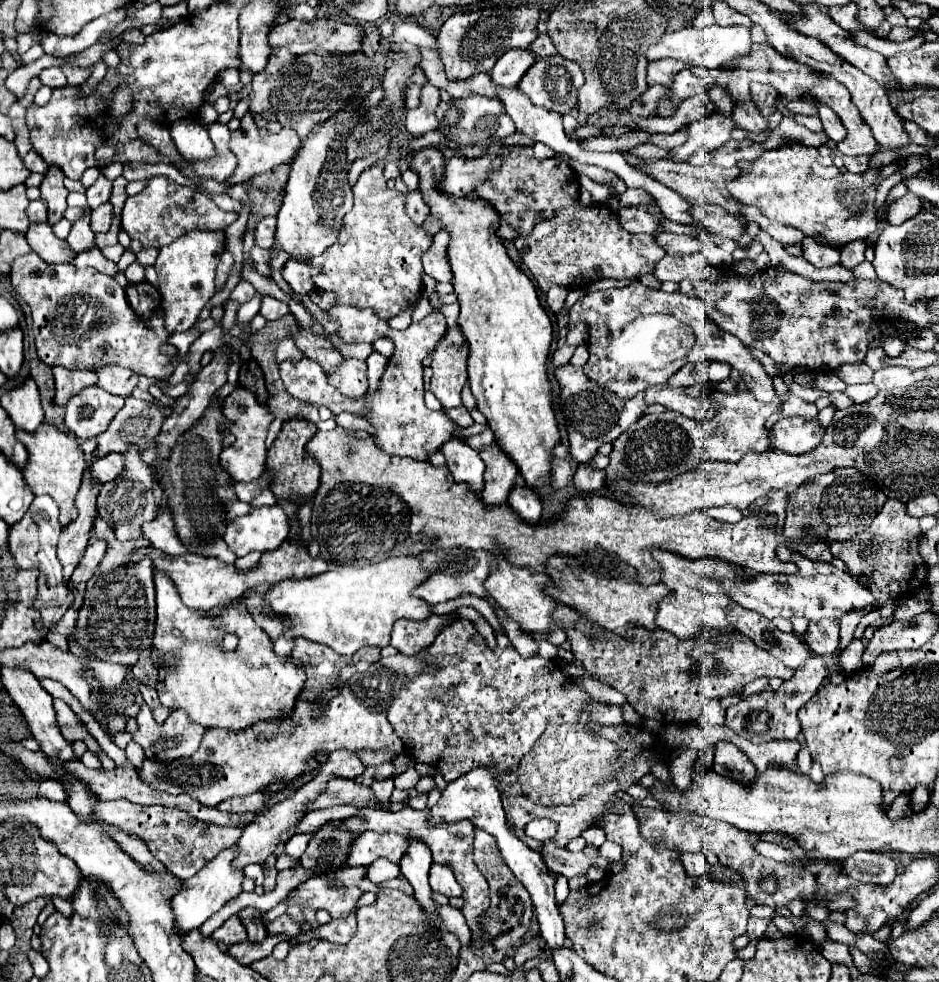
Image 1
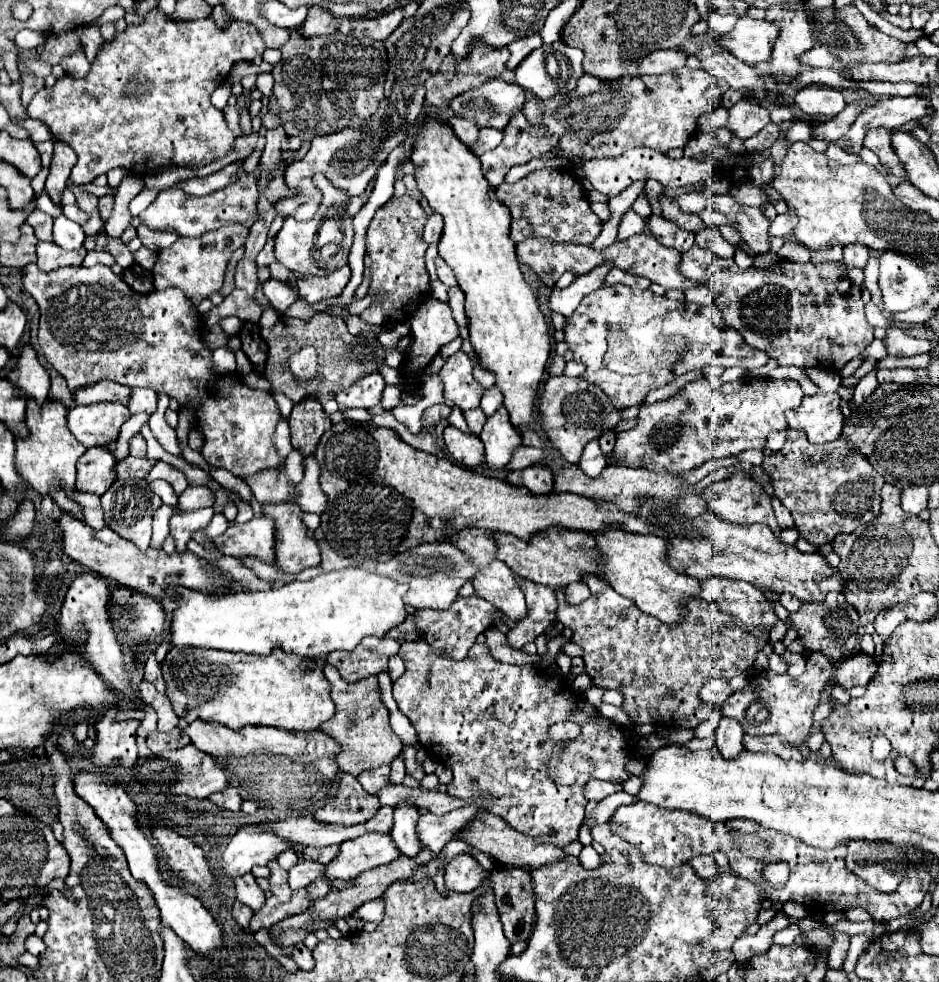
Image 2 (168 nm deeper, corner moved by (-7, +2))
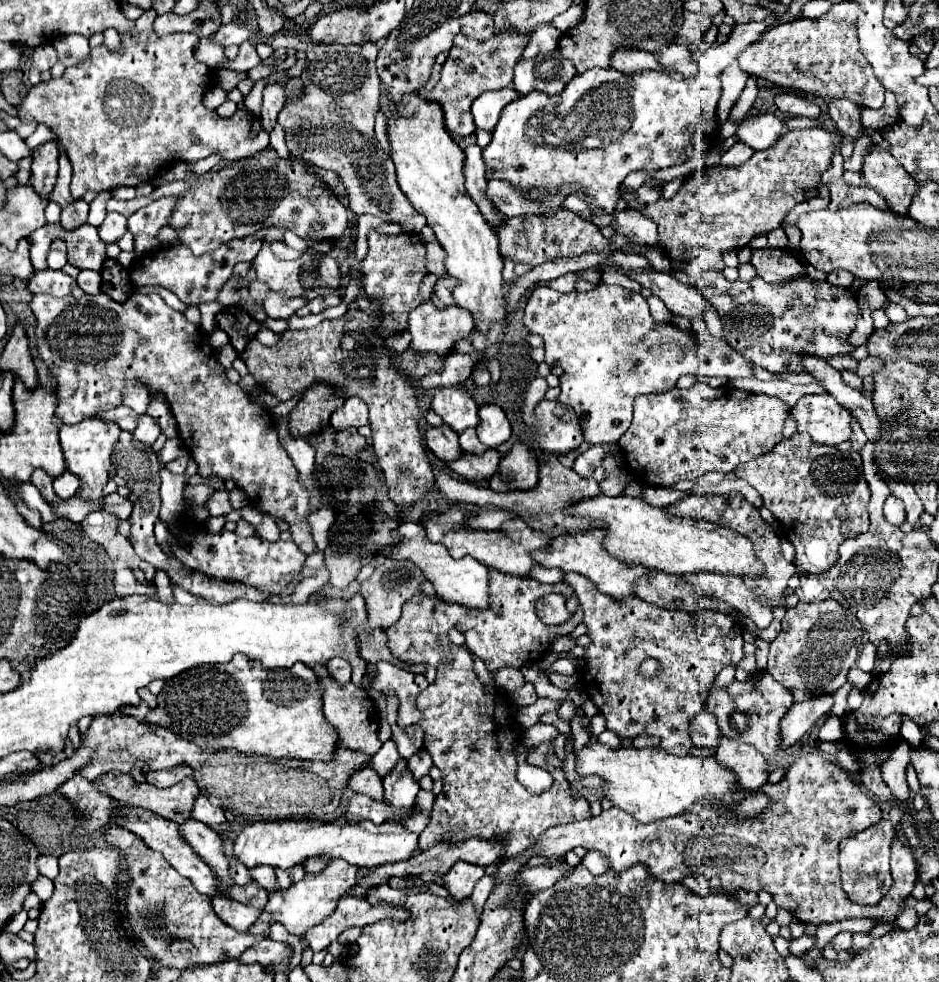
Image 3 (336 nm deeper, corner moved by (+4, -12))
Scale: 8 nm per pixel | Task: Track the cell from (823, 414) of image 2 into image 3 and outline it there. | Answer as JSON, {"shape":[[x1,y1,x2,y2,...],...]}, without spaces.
{"shape":[[805,395,791,409,797,433,811,435,815,445,839,445,851,437,851,413,831,395]]}

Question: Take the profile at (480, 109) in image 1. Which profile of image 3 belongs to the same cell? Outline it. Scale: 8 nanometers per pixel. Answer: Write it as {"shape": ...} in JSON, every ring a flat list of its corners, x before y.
{"shape":[[505,87,505,89,497,89,497,91,489,91,485,95,479,95,473,101,473,105,471,105,471,111,473,111,473,117,475,117,475,127,491,133,495,129,499,117,501,117,501,111,511,101,515,101,517,97,519,97,517,91,513,91,511,87]]}

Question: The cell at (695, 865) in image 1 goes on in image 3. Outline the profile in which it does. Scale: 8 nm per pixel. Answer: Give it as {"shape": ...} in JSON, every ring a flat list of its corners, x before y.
{"shape":[[691,873,691,875,687,875,681,883,683,883,685,887,689,887,691,891,695,891,697,895,701,895,701,897,705,897,705,895,709,895,709,893,711,893,709,881,707,881,701,873]]}

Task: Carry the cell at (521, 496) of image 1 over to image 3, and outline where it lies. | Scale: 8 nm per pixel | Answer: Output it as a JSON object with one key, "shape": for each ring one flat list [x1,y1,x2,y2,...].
{"shape":[[515,443,511,451,501,459,501,471,489,481,495,493,531,491,539,483,539,469,535,453,525,443]]}

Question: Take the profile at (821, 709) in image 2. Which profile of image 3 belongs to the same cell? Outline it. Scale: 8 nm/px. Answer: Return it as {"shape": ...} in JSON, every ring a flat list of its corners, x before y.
{"shape":[[846,682,845,685,843,685,836,691,836,693,834,694,834,704,831,709,831,713,833,716,842,717,850,711,846,698,848,697,851,689,852,684]]}

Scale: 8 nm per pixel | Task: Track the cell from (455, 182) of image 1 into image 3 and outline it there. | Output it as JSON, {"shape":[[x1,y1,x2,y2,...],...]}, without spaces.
{"shape":[[737,23,729,35,729,39,721,45,709,47,699,55,701,71,697,79,673,79,667,73,645,71,637,75,621,75,619,71,601,71,593,69,585,75,575,75,569,85,553,97,545,97,541,93,529,93,509,103,501,113,501,119,493,131,491,143,483,149,485,159,485,177,487,179,505,179,517,185,523,191,529,191,529,197,539,197,539,189,557,189,563,183,583,181,589,187,589,195,579,195,589,207,607,215,615,211,619,199,619,187,623,179,631,171,647,169,657,171,673,165,681,165,689,159,689,151,695,143,695,135,699,131,705,133,705,143,713,141,713,133,717,129,717,103,721,97,721,71,737,59,737,51,743,51,749,43,759,39,765,31,765,23]]}

